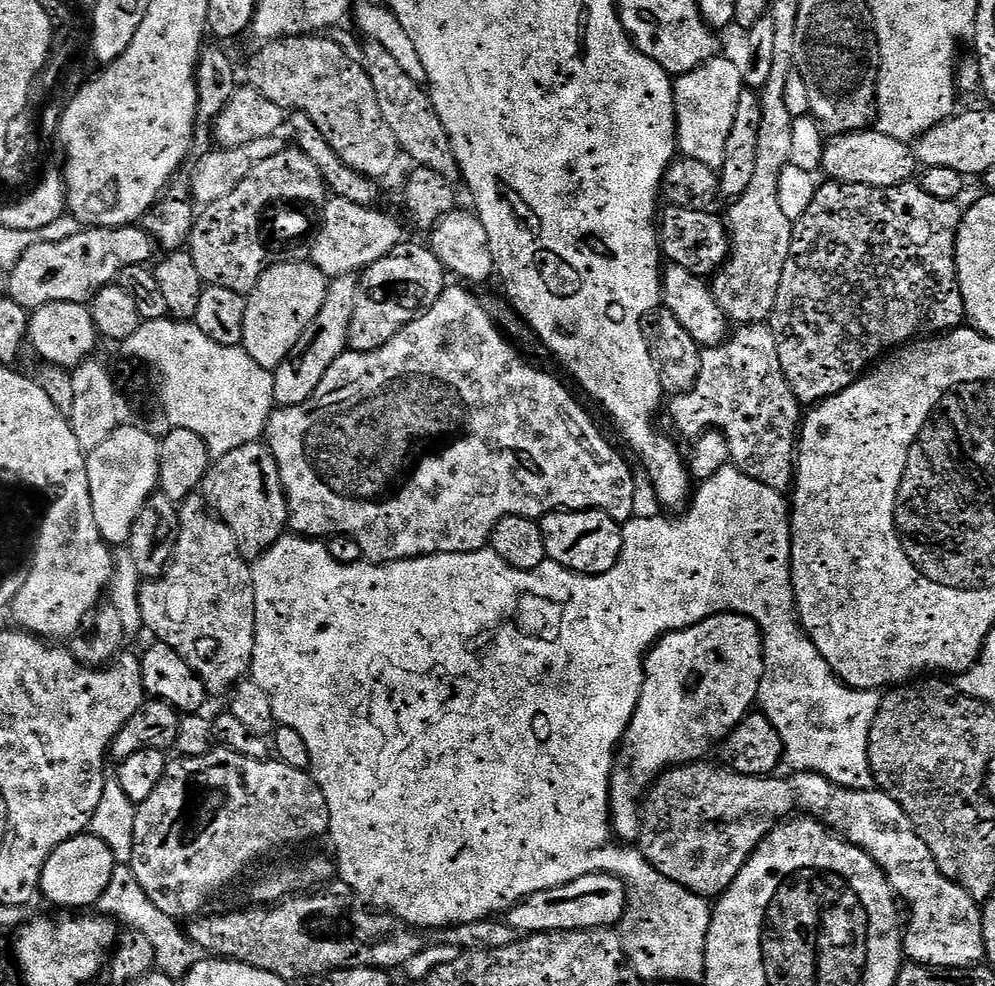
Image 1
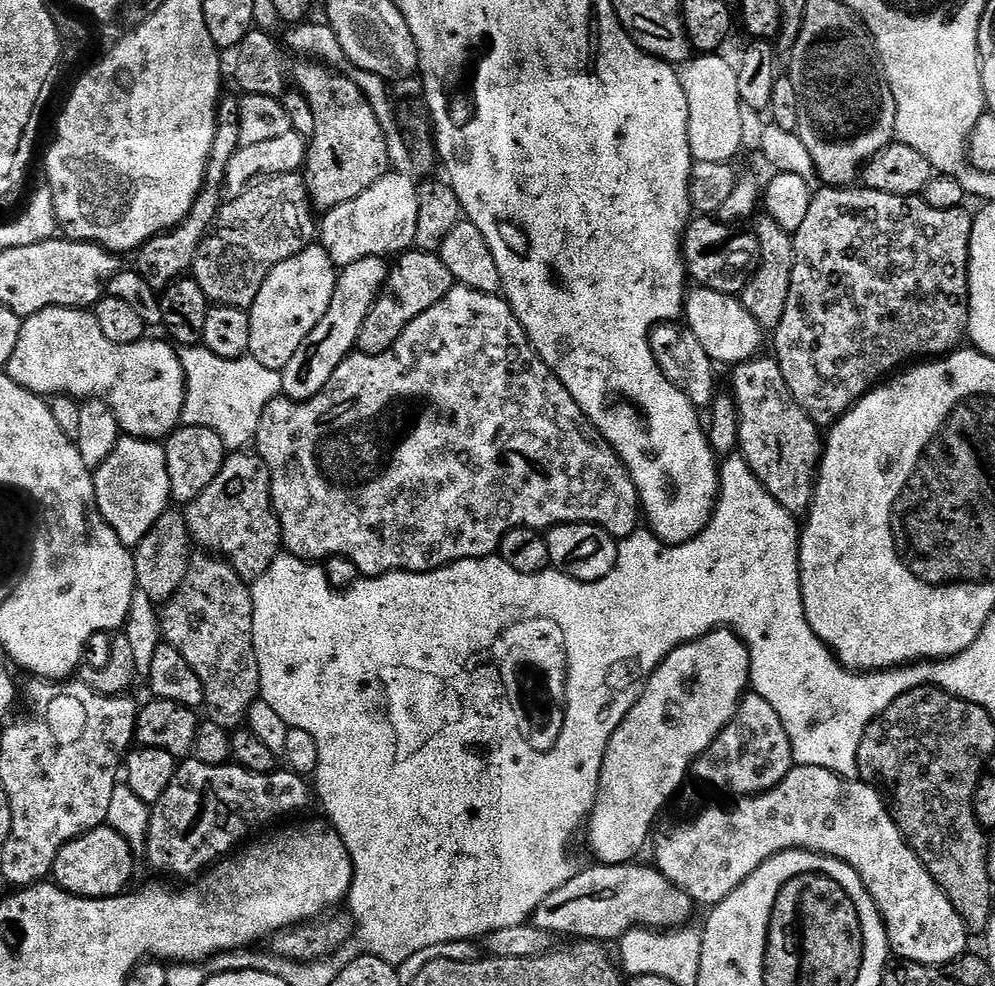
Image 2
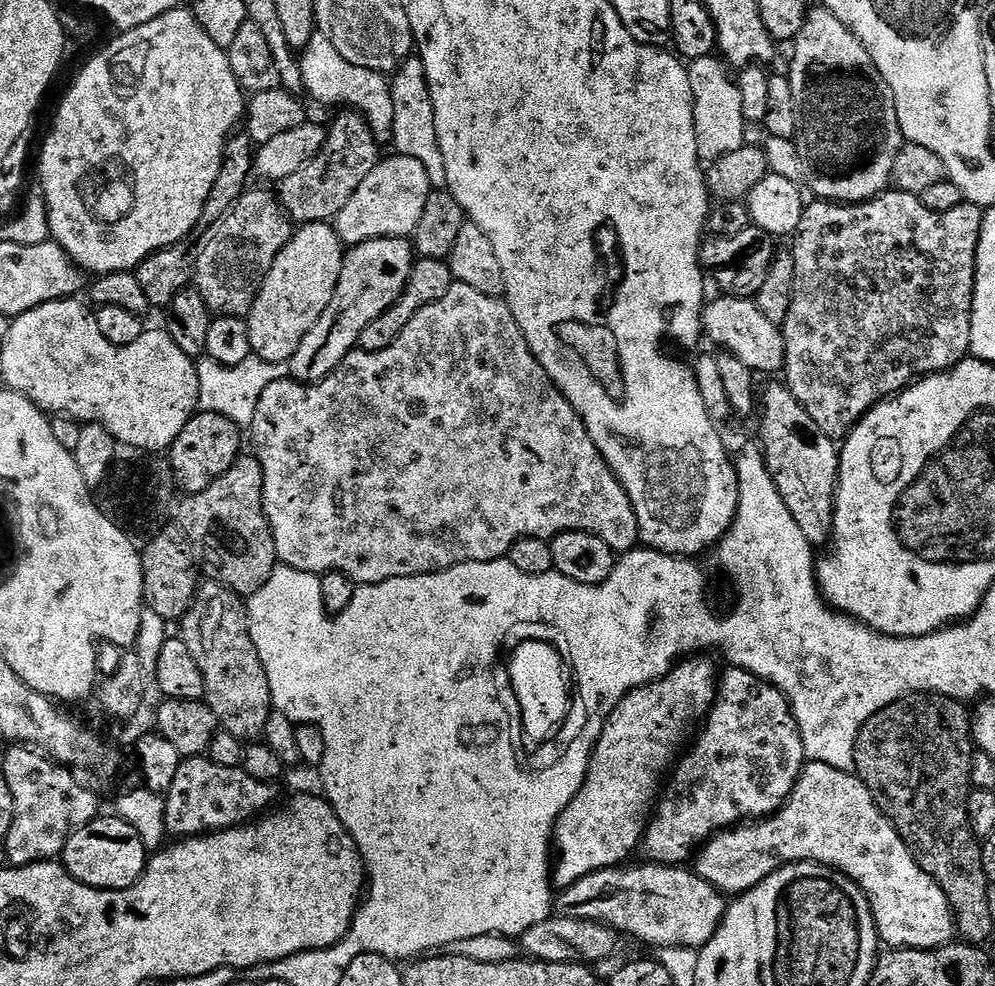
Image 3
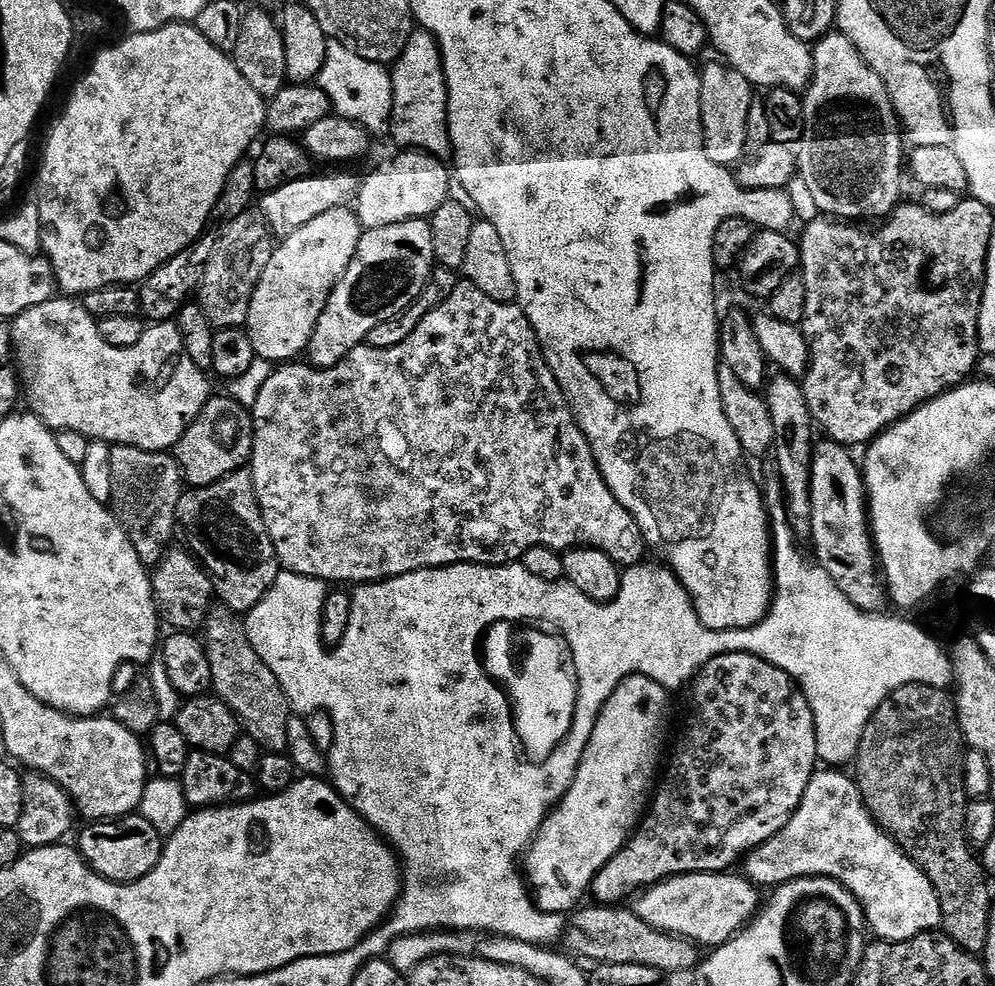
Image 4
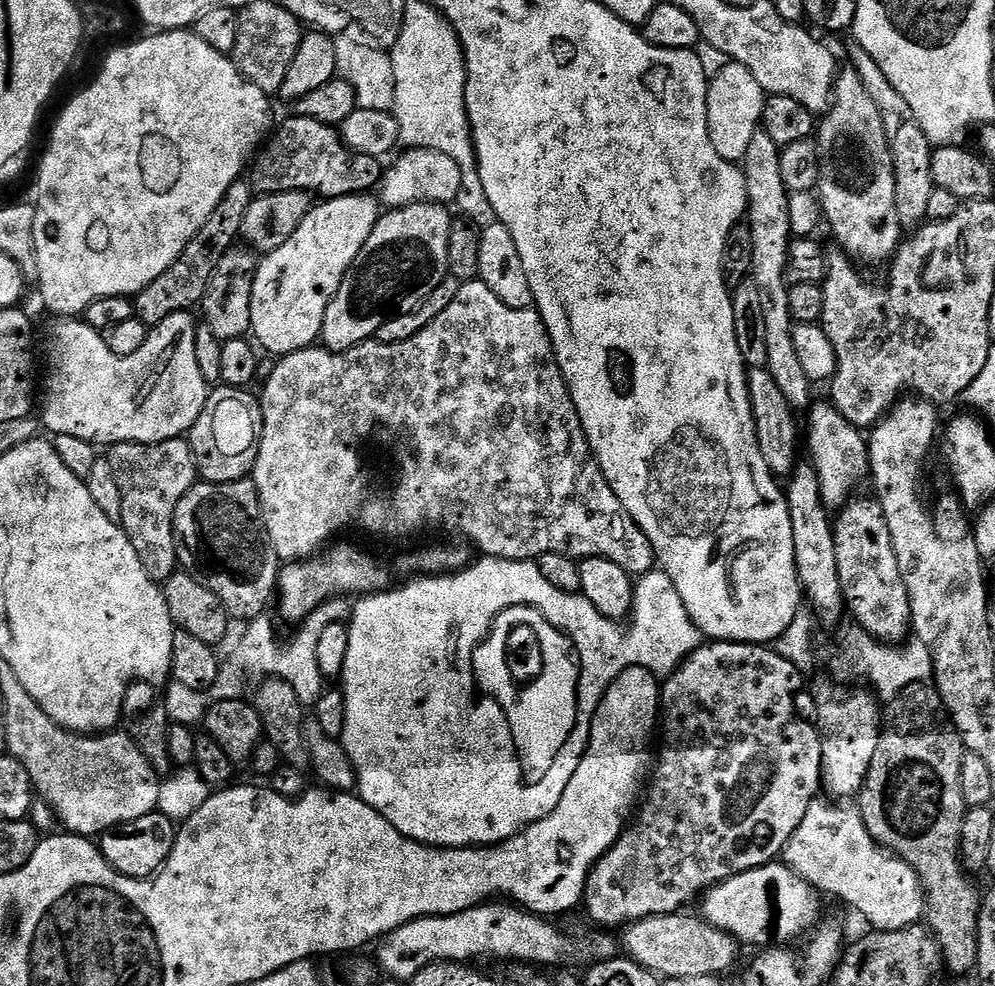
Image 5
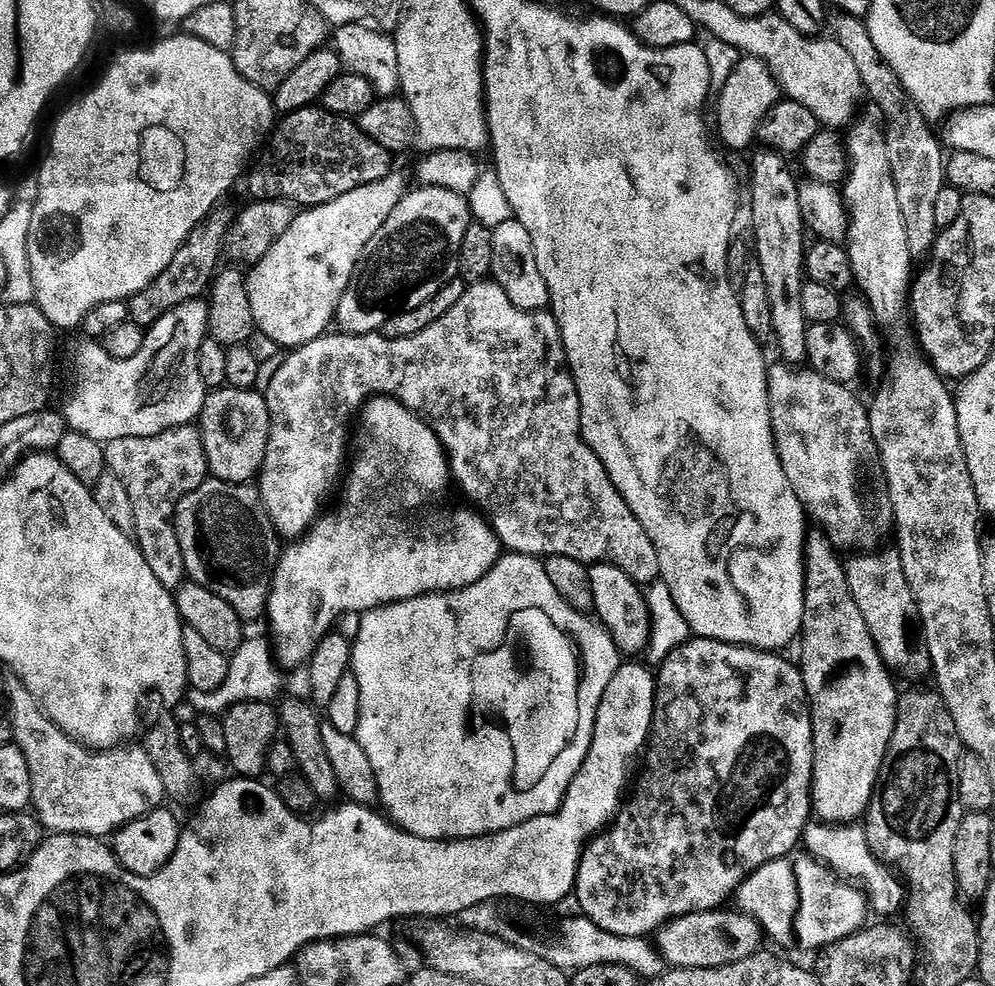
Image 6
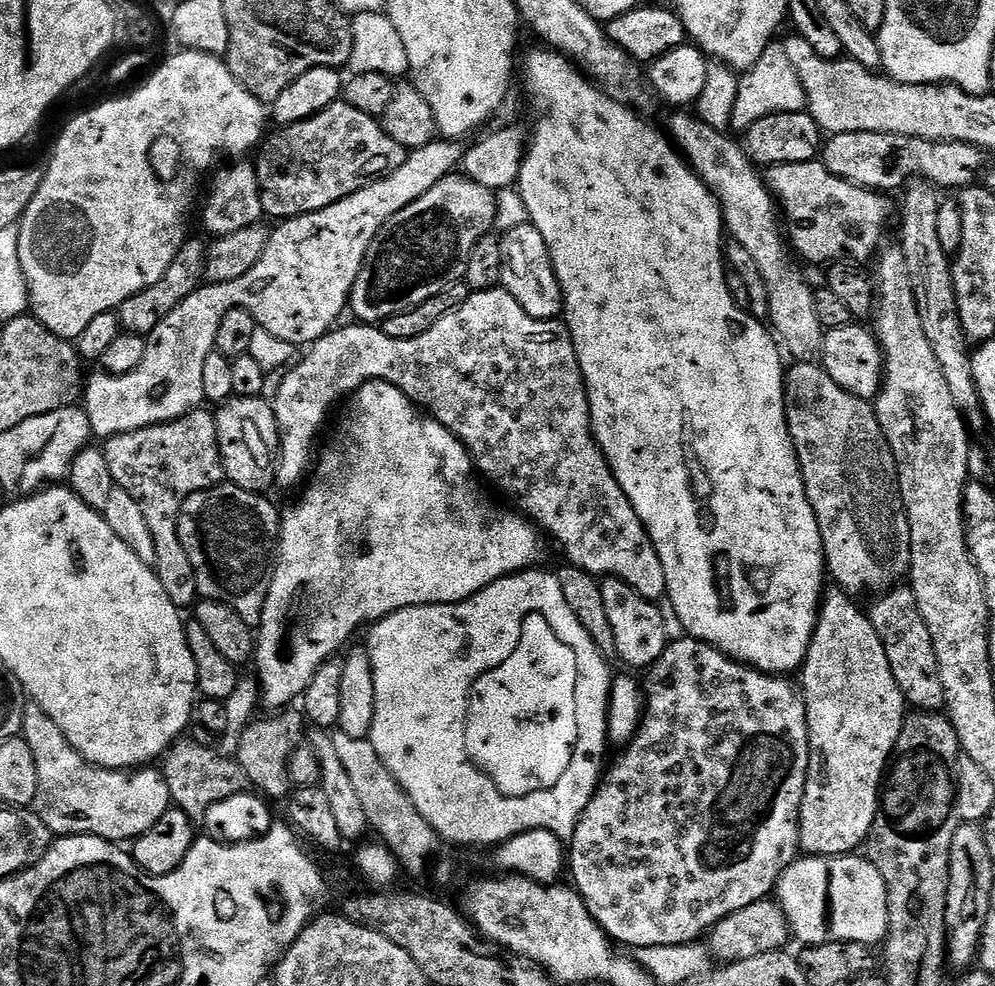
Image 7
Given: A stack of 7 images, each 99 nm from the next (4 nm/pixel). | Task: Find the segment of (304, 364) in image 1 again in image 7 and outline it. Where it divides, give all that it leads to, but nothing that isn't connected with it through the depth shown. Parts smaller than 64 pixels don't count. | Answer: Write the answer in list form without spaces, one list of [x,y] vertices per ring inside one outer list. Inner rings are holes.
[[[453,174],[442,178],[422,198],[410,202],[394,218],[390,218],[378,230],[378,234],[370,242],[364,255],[362,266],[358,270],[358,278],[352,287],[350,312],[362,324],[383,325],[386,318],[394,314],[402,314],[446,290],[452,284],[461,283],[464,279],[466,262],[470,250],[483,236],[489,235],[496,219],[496,196],[489,189],[468,179],[463,174]]]

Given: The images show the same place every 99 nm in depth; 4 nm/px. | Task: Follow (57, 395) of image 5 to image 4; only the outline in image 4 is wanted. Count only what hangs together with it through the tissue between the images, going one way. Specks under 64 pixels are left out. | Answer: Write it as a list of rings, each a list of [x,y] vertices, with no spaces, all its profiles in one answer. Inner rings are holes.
[[[53,298],[26,310],[21,316],[15,317],[11,321],[10,331],[23,399],[25,401],[28,399],[28,404],[32,407],[29,408],[31,415],[38,417],[47,428],[52,429],[55,433],[76,431],[78,434],[84,435],[89,441],[105,440],[107,444],[113,446],[125,444],[131,448],[141,448],[151,452],[167,452],[175,449],[177,442],[182,438],[182,434],[186,434],[186,430],[198,418],[198,414],[205,408],[206,402],[211,399],[214,392],[213,389],[211,390],[207,378],[209,375],[200,370],[192,362],[190,354],[185,352],[183,334],[180,333],[177,325],[172,322],[153,323],[151,326],[145,327],[141,341],[137,345],[130,346],[129,349],[116,349],[114,346],[110,346],[109,342],[103,340],[102,334],[99,332],[99,323],[85,310],[83,303],[72,298]]]

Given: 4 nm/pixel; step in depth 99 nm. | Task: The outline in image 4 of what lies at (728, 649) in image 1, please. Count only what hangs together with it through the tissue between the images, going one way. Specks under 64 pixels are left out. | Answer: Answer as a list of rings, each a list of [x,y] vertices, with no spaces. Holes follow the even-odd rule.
[[[641,674],[626,677],[606,698],[574,782],[548,813],[522,860],[530,895],[543,912],[571,913],[581,903],[579,900],[589,895],[592,880],[606,862],[640,827],[662,768],[660,755],[668,736],[668,696],[669,689]]]

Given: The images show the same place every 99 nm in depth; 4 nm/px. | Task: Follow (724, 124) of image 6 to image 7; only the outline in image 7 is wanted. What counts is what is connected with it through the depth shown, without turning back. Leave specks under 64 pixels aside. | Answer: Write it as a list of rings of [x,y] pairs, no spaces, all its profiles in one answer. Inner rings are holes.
[[[769,46],[762,58],[758,58],[758,62],[739,77],[740,85],[734,98],[730,125],[733,133],[742,134],[747,128],[754,126],[758,118],[766,118],[770,114],[805,111],[804,87],[796,72],[793,57],[776,47]]]

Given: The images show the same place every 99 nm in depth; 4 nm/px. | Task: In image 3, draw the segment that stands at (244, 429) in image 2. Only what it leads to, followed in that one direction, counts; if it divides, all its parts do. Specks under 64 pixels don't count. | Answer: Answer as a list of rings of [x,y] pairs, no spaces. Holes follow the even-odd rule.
[[[204,358],[196,364],[196,368],[201,386],[199,411],[216,418],[225,416],[241,426],[251,425],[254,410],[258,410],[258,398],[262,398],[262,390],[266,390],[270,382],[287,380],[290,376],[288,364],[271,364],[255,358],[238,366],[222,366],[218,362]]]

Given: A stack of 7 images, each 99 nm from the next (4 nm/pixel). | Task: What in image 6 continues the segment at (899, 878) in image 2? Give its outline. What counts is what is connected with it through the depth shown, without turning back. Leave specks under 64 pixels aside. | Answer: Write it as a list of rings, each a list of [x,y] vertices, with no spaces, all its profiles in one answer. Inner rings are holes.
[[[823,822],[809,823],[804,830],[802,844],[811,855],[833,872],[852,882],[859,882],[866,893],[873,913],[881,912],[888,918],[891,912],[899,913],[906,898],[906,888],[891,868],[880,863],[870,850],[868,835],[860,826],[831,826]]]

